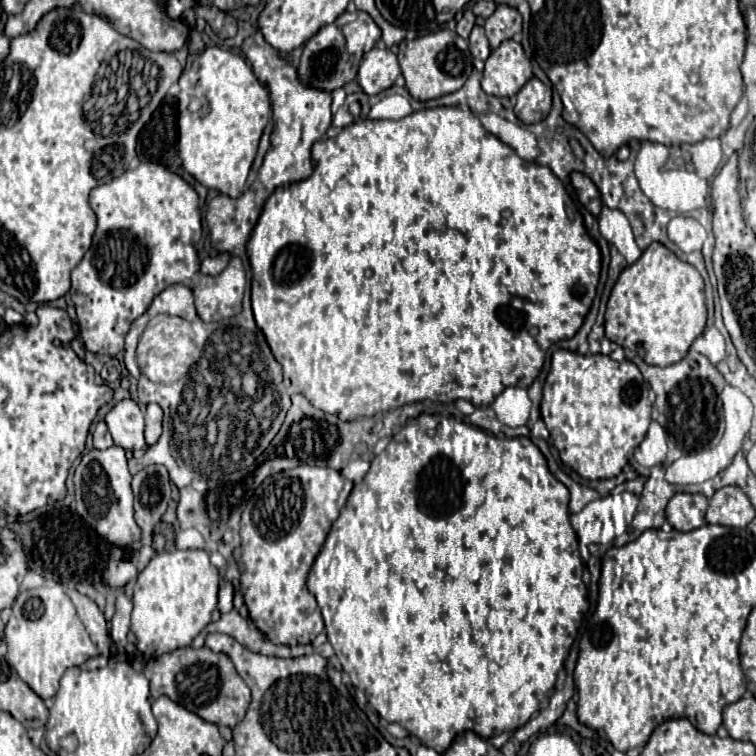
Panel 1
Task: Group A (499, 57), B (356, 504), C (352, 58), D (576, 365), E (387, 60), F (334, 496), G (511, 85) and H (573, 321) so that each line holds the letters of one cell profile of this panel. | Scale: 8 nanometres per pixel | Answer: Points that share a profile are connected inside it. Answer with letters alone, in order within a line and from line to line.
A G
B
C
D
E
F
H

